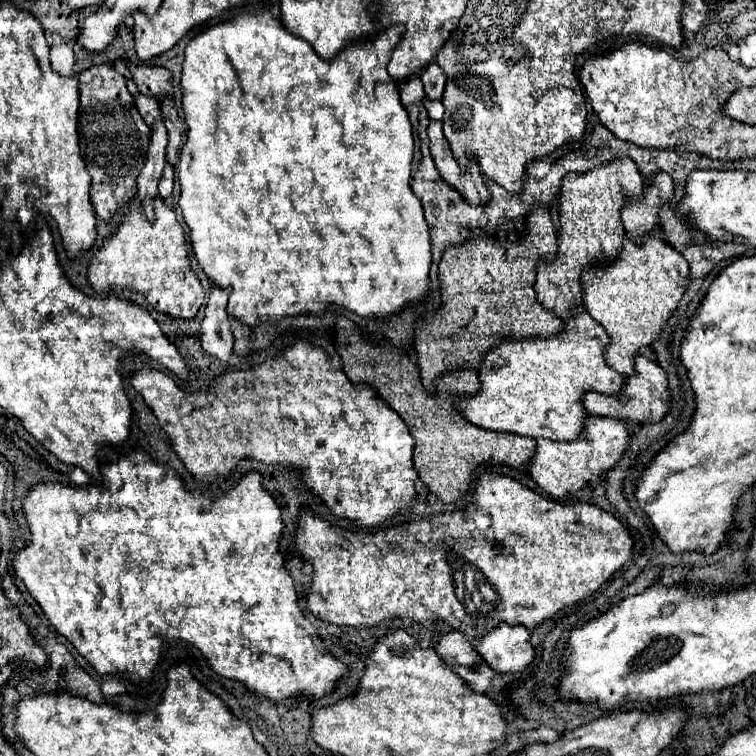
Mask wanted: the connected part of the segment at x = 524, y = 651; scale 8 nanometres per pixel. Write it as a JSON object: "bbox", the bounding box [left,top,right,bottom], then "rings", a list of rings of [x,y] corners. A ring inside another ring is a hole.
{"bbox":[474,622,534,674],"rings":[[[500,622],[494,630],[478,636],[476,642],[474,650],[494,672],[500,674],[520,672],[534,658],[530,630],[526,626],[508,626],[506,622]]]}

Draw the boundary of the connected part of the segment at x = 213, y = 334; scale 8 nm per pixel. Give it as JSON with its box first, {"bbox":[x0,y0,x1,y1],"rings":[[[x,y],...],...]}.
{"bbox":[202,286,232,362],"rings":[[[212,286],[212,292],[208,296],[208,304],[204,308],[204,320],[202,320],[202,348],[220,358],[222,362],[228,362],[232,356],[232,330],[230,330],[230,316],[226,312],[230,290]]]}

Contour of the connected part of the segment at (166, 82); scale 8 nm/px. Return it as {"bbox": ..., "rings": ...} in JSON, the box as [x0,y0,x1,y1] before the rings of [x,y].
{"bbox":[124,60,172,96],"rings":[[[124,60],[134,84],[138,86],[140,92],[150,94],[150,96],[162,96],[162,94],[172,94],[172,76],[166,68],[162,66],[148,66],[148,64],[134,64],[130,60]]]}

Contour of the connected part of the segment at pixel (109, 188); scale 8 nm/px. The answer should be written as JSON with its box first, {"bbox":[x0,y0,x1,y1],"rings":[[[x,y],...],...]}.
{"bbox":[78,66,150,222],"rings":[[[92,66],[78,76],[80,84],[80,112],[78,112],[78,136],[82,158],[92,176],[90,200],[96,214],[112,222],[112,218],[126,206],[136,194],[136,176],[144,166],[144,156],[150,140],[150,128],[138,114],[132,94],[126,88],[126,80],[112,66]]]}

